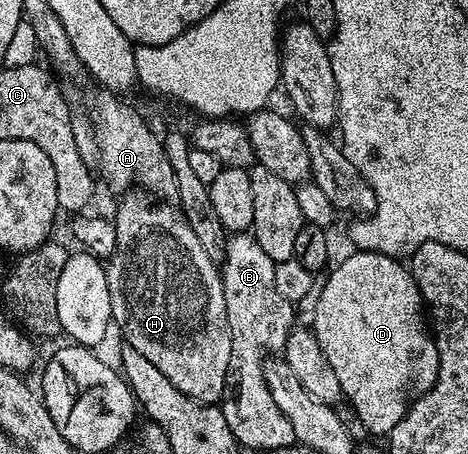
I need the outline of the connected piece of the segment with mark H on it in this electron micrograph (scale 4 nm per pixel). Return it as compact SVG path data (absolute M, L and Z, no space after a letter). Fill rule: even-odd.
M134 191L123 192L118 210L112 213L116 247L105 267L113 324L122 328L125 344L140 351L148 363L158 368L160 375L170 380L176 391L184 391L184 395L201 405L218 405L228 392L232 359L232 335L224 303L222 274L173 204L155 203L149 196L141 196L137 197Z

